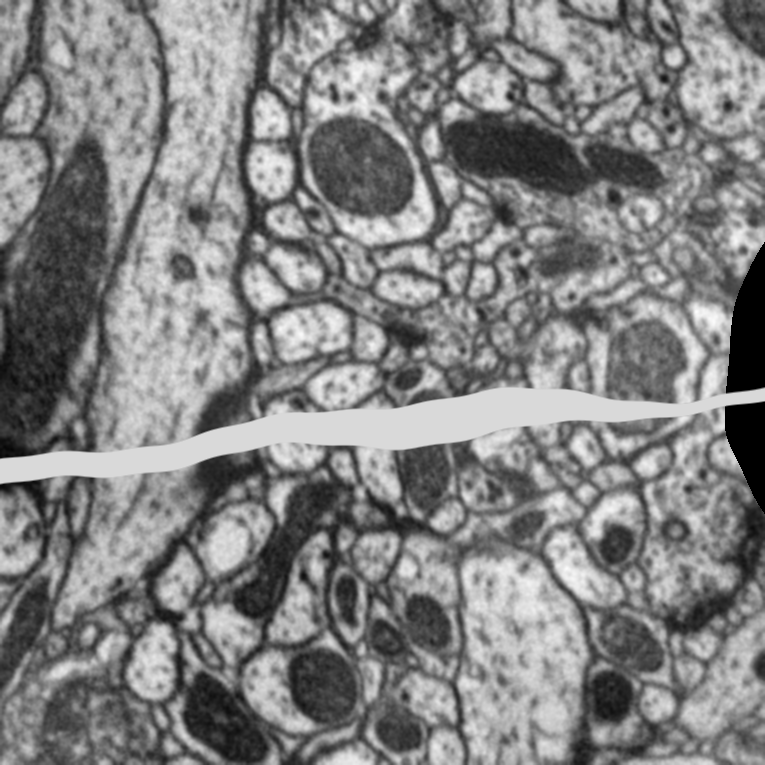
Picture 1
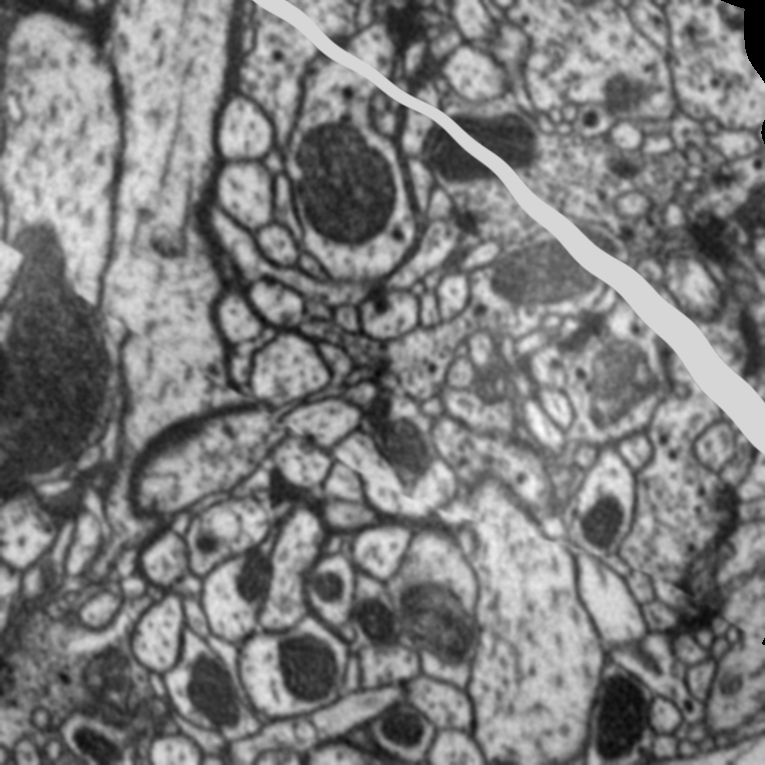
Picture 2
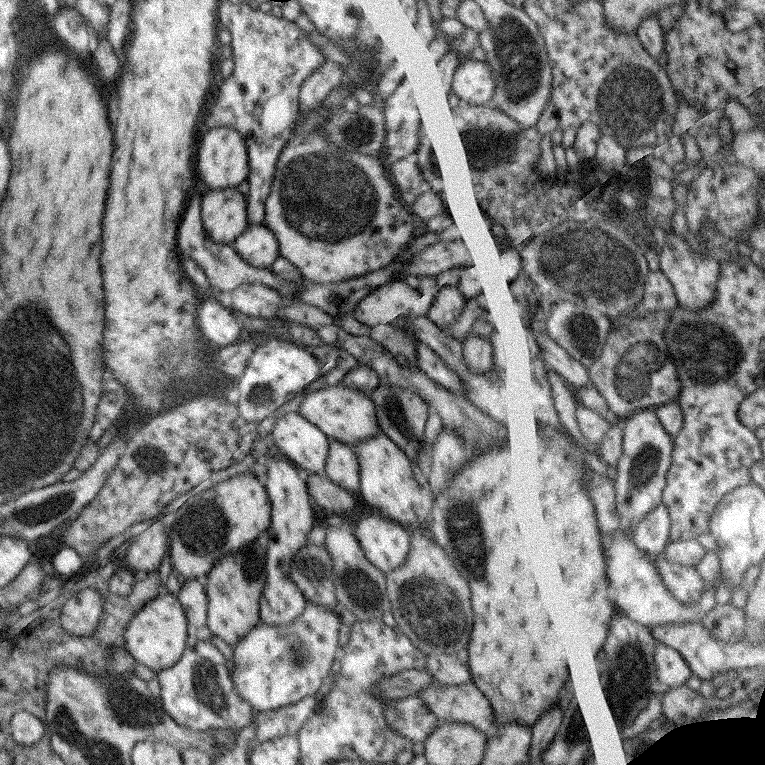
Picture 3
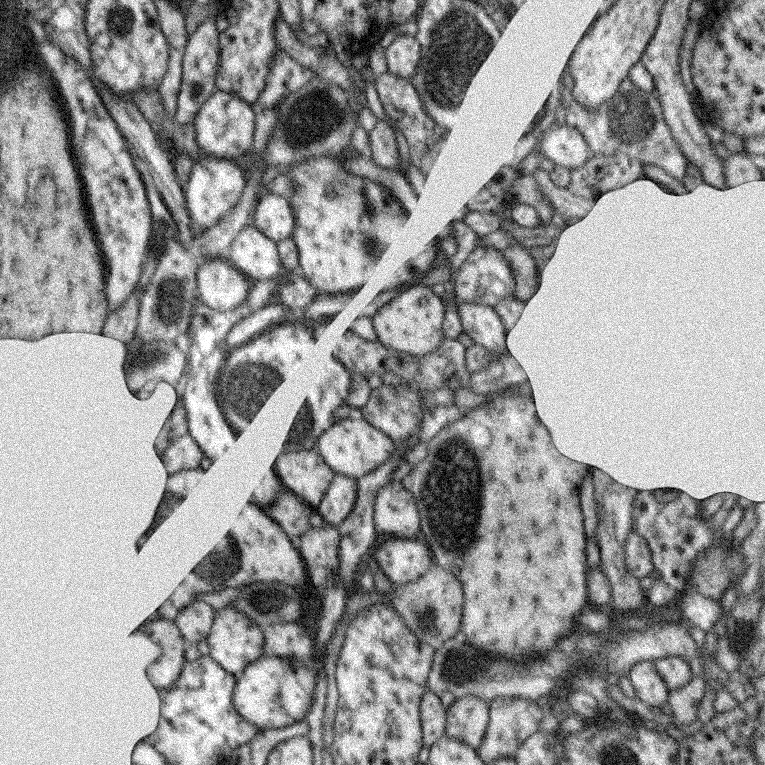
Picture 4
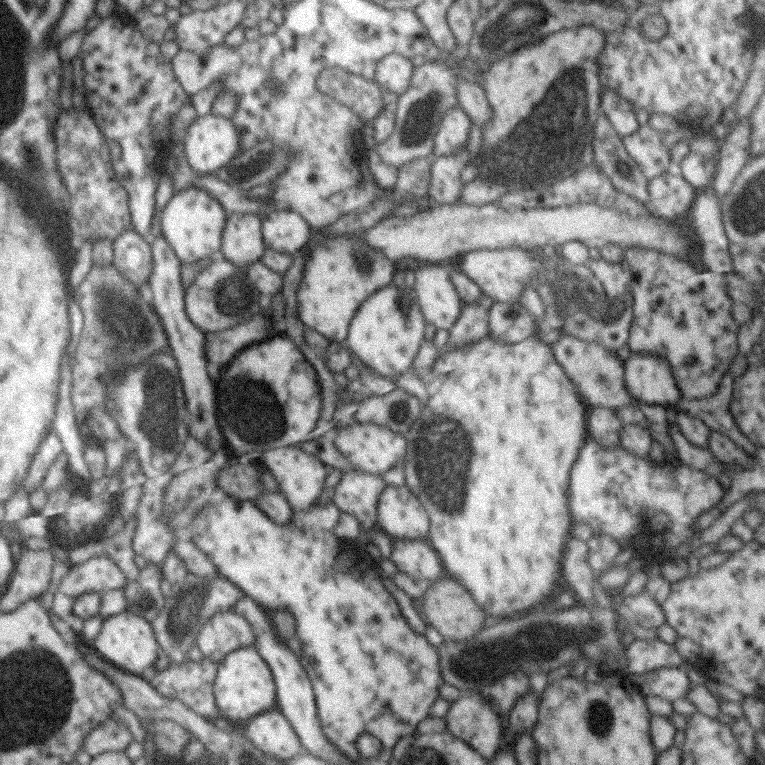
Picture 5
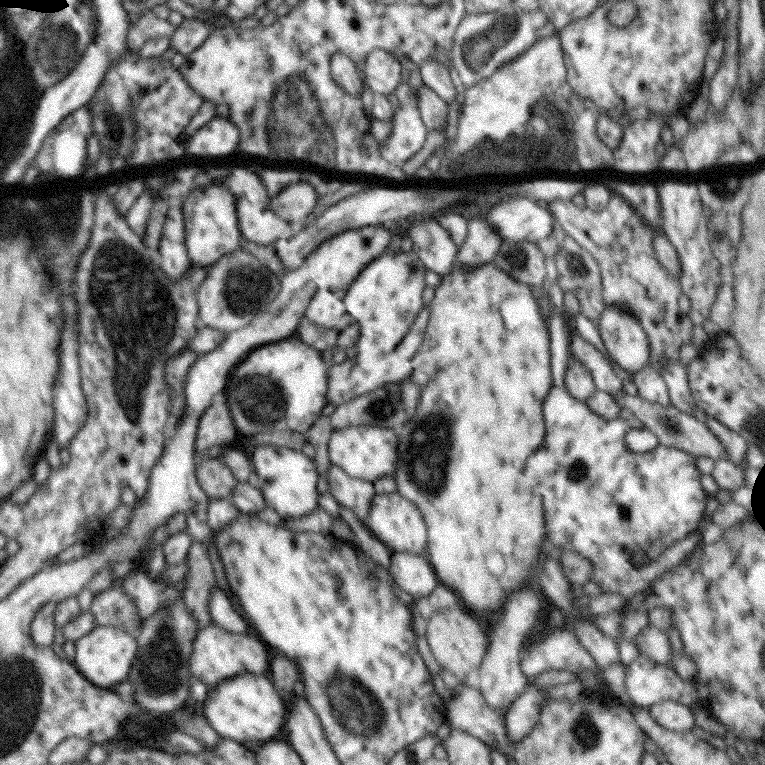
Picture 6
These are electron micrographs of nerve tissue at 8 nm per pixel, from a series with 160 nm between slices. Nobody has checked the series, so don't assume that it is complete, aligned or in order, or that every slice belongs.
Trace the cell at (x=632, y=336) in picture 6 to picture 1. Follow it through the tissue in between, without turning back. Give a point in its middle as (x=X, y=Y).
(x=615, y=528)

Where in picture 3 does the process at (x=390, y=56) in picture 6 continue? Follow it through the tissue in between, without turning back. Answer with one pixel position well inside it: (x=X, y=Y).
(x=475, y=84)

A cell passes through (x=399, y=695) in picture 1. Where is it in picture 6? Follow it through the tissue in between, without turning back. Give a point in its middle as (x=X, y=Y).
(x=473, y=758)

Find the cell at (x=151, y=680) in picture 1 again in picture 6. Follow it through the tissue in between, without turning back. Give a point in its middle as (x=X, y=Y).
(x=105, y=654)

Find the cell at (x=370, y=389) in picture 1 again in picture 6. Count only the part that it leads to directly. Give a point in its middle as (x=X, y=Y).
(x=366, y=453)

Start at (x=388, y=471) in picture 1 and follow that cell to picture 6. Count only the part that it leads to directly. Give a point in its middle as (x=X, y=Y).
(x=399, y=525)

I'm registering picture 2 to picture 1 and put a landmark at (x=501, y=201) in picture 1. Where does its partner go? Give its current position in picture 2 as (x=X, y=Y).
(x=480, y=209)

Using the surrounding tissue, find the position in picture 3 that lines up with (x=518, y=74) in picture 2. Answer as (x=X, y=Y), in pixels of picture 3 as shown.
(x=536, y=84)

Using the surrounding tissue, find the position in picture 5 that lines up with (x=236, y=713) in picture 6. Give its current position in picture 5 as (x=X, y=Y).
(x=229, y=689)

